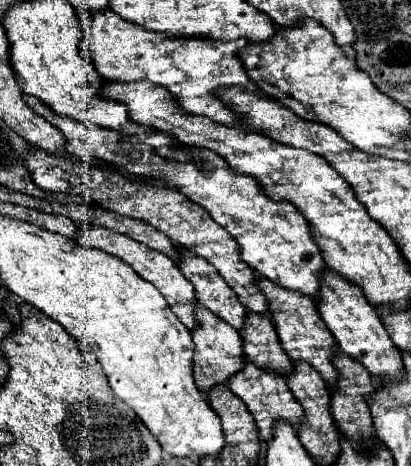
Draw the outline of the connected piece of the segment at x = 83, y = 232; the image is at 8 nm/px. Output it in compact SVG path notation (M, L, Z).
M85 223L85 225L79 227L77 243L85 245L85 247L95 247L95 249L107 251L107 253L119 257L121 261L125 261L127 265L131 265L137 275L141 275L145 281L153 283L161 291L161 295L167 299L167 303L169 303L171 311L177 315L177 319L181 319L181 323L187 325L189 329L195 329L197 321L193 317L193 309L197 305L197 299L195 299L193 287L183 277L183 273L179 271L179 267L177 267L177 263L173 259L169 259L167 255L163 255L159 251L153 251L153 249L149 249L149 247L145 247L145 245L141 245L141 243L137 243L137 241L133 241L133 239L117 233L117 231L101 229L101 227L95 227L95 225L89 225L89 223Z

